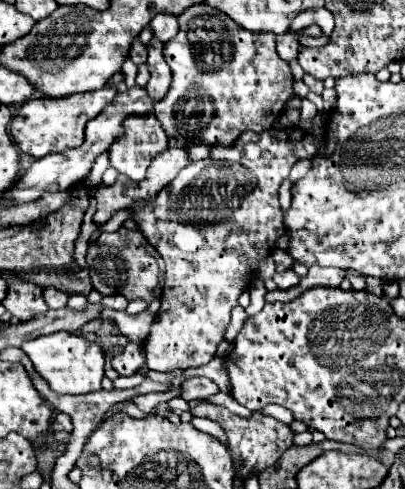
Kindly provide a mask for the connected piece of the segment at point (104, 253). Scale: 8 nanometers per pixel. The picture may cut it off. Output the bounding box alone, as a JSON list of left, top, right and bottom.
[87,228,161,302]

